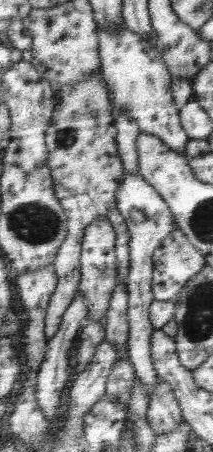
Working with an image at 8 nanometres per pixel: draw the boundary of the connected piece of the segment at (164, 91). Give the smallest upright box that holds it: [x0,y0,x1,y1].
[100,27,192,155]

